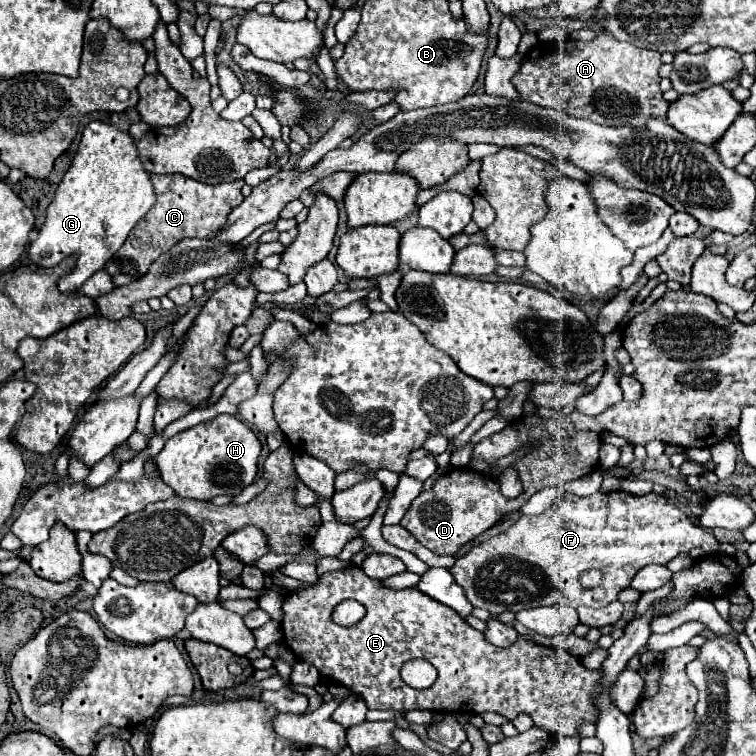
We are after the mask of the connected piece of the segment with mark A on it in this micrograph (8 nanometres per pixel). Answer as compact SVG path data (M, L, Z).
M602 31L588 43L568 39L536 45L524 57L520 71L512 77L512 85L522 101L562 109L600 125L642 127L650 117L666 119L668 103L660 91L660 65L660 53L620 43L608 31Z

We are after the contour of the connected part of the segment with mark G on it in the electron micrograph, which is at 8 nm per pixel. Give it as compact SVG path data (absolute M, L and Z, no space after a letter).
M92 121L86 125L78 153L48 205L46 223L42 225L38 239L30 243L30 259L40 267L54 267L76 253L76 269L58 283L62 293L76 291L124 245L132 227L154 207L154 203L156 193L150 173L144 169L130 133L102 121Z

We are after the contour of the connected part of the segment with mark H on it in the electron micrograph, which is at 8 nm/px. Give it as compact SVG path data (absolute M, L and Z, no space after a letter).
M216 415L206 423L198 423L174 437L156 455L162 481L180 497L212 499L216 495L238 495L254 483L258 473L260 441L254 431L234 415Z

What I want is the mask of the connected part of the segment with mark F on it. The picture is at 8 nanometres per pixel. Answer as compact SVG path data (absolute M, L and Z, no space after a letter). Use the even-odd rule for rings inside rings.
M598 491L588 497L562 493L544 513L520 517L508 531L484 541L478 547L472 547L470 553L456 559L456 563L450 567L450 573L464 589L468 601L474 607L488 609L492 615L500 615L504 611L518 613L522 609L554 603L570 607L606 607L608 603L618 599L620 591L630 587L630 581L634 579L634 573L638 573L638 569L652 563L666 565L678 553L688 553L696 547L702 547L706 553L716 553L720 543L716 541L712 531L696 527L666 497L660 497L656 493L638 497L624 491ZM592 569L602 573L602 583L596 587L584 587L580 583L580 575Z

